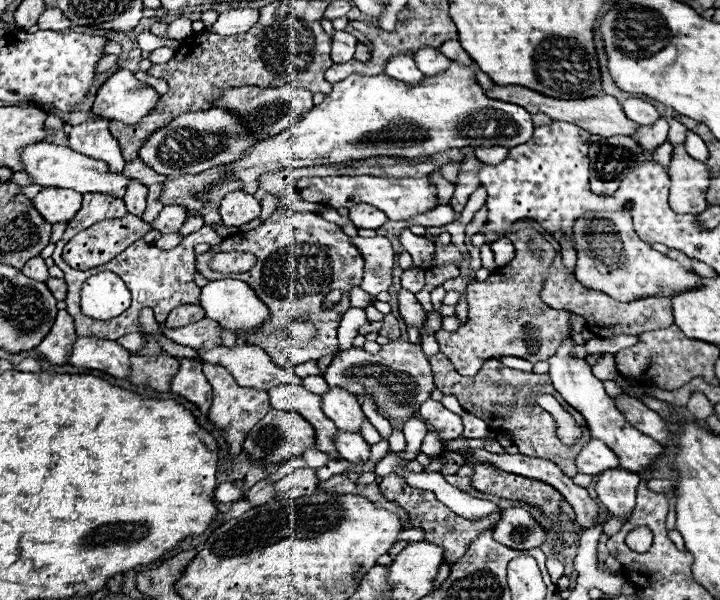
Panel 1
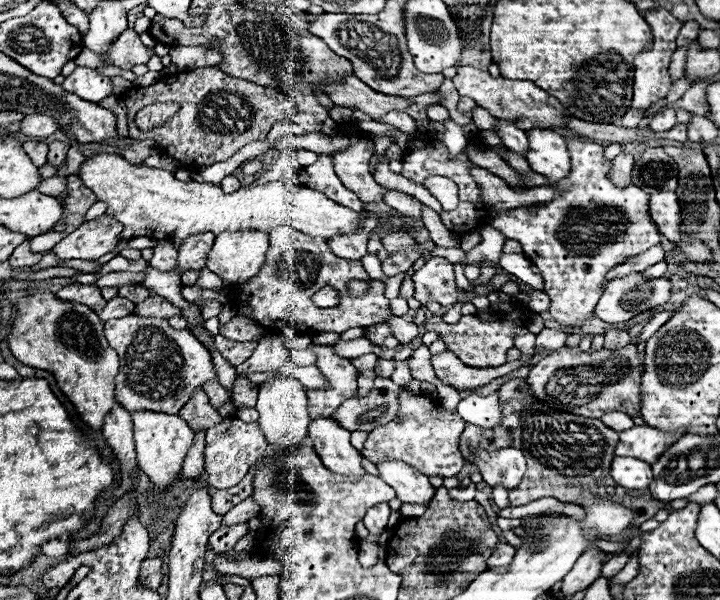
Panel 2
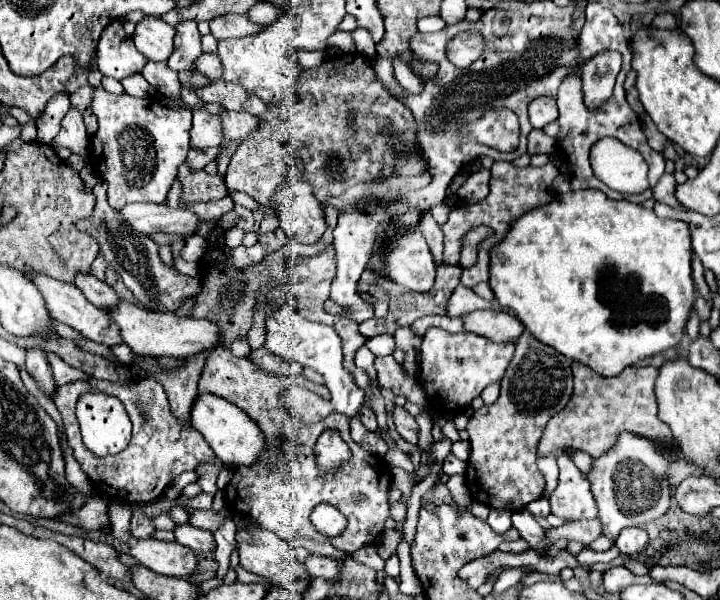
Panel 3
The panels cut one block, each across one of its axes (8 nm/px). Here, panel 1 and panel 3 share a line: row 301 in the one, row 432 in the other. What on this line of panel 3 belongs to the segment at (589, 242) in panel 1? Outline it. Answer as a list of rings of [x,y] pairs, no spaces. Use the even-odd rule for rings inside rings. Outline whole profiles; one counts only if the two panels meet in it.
[[[620,432],[616,444],[604,456],[592,458],[588,480],[592,484],[594,500],[598,502],[598,518],[602,522],[604,536],[616,538],[622,528],[644,526],[666,516],[672,502],[672,488],[664,484],[664,476],[668,476],[668,464],[672,464],[672,460],[682,460],[682,452],[676,442],[664,454],[660,444],[652,444],[652,440],[632,436],[630,432]]]

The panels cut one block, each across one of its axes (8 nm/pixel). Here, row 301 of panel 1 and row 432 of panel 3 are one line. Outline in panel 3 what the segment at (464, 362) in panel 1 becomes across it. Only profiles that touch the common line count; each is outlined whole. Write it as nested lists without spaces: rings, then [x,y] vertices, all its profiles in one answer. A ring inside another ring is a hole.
[[[528,330],[516,340],[514,358],[502,378],[500,398],[492,406],[482,406],[466,428],[472,446],[466,484],[478,502],[520,510],[528,500],[538,500],[542,496],[546,484],[536,466],[536,444],[546,422],[560,412],[572,396],[570,364],[570,358],[542,344]]]

